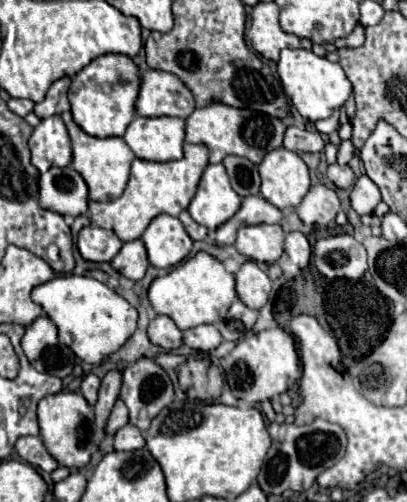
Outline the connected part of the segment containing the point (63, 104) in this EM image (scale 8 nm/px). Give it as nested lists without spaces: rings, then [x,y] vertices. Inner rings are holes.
[[[59,78],[57,82],[51,84],[47,96],[43,102],[35,104],[35,114],[39,118],[47,118],[53,114],[61,114],[65,110],[69,110],[69,100],[67,100],[67,90],[69,90],[71,80],[69,78]]]

